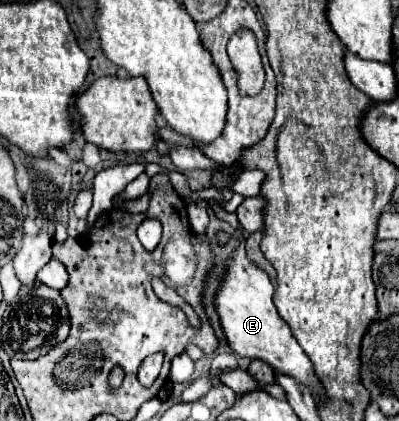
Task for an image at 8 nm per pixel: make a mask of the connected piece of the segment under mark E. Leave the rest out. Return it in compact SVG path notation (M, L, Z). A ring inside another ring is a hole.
M240 246L234 252L234 260L230 262L224 282L222 282L222 288L216 296L216 308L220 314L224 334L230 342L230 348L244 358L262 360L262 362L270 364L276 372L294 378L302 386L310 386L312 394L320 402L326 402L322 382L312 368L312 362L306 358L306 354L298 346L286 320L282 320L282 316L278 314L272 298L274 298L274 284L270 282L268 274L262 268L258 268L256 264L252 264L246 258L244 246Z

